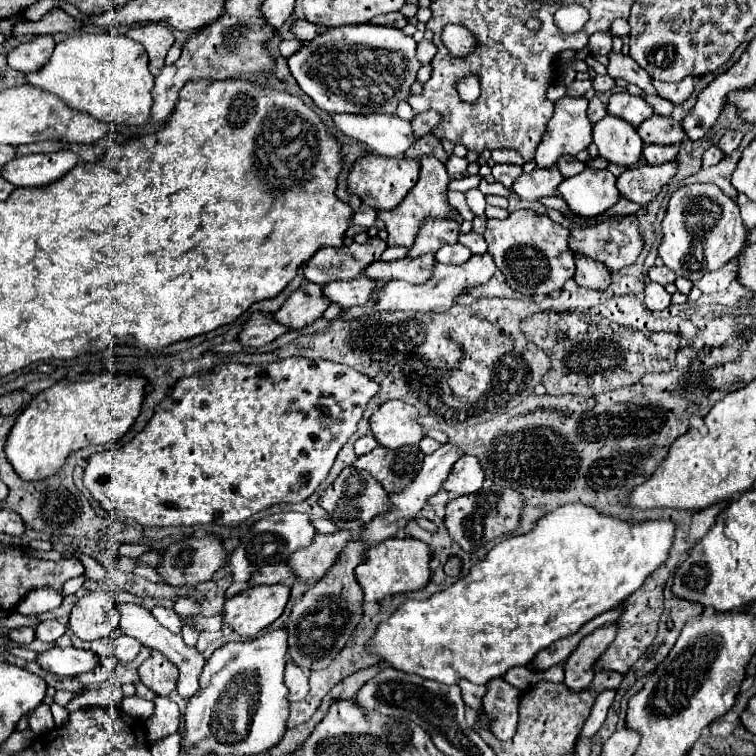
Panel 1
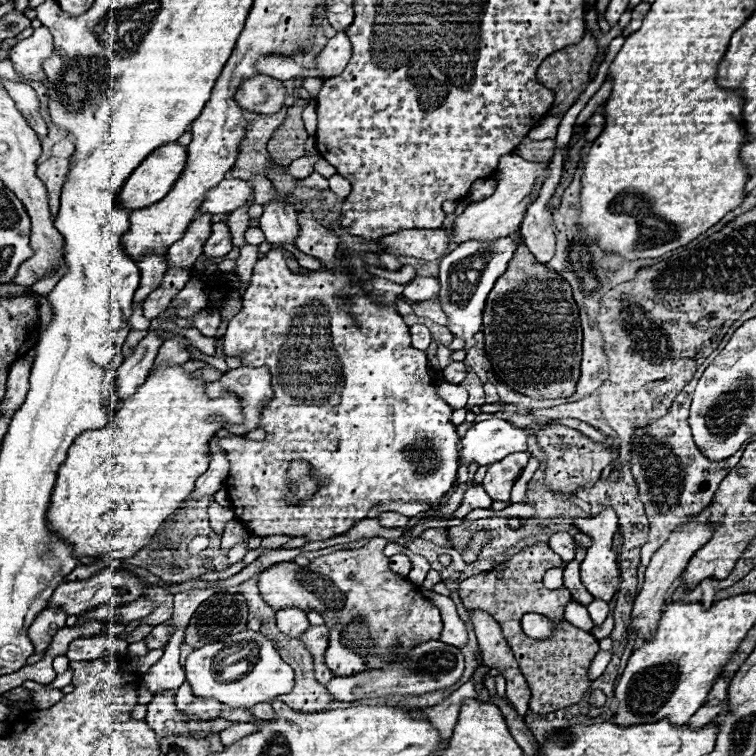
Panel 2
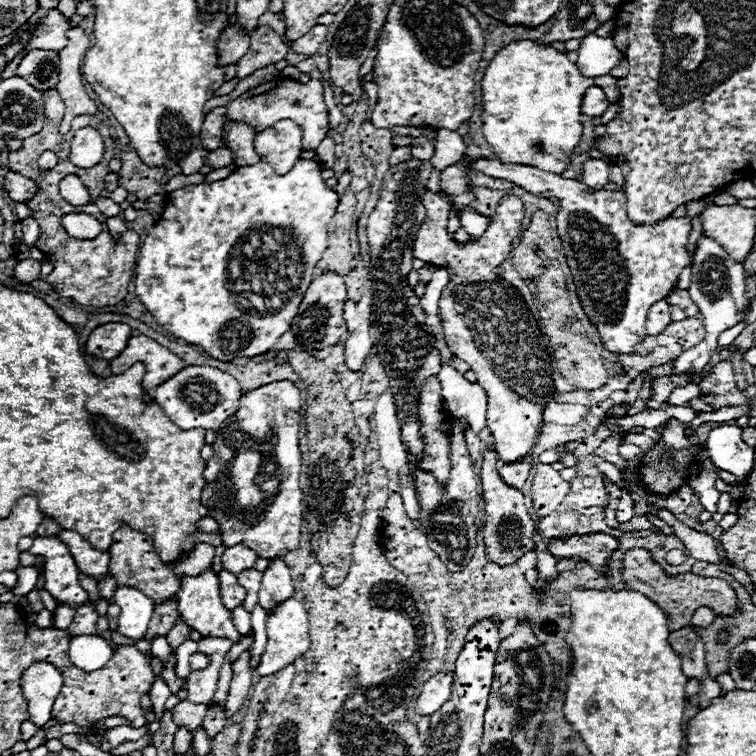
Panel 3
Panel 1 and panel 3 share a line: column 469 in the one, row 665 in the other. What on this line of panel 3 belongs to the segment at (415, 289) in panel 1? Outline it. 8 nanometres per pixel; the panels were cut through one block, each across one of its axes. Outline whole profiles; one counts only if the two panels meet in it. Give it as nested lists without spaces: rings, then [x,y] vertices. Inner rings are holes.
[[[296,598],[286,600],[284,604],[280,604],[266,622],[266,630],[268,630],[268,644],[266,644],[266,652],[262,656],[262,662],[258,666],[258,674],[260,676],[268,676],[274,674],[282,668],[286,668],[288,664],[294,664],[294,660],[298,660],[302,654],[308,652],[310,648],[310,634],[308,634],[308,612],[304,608],[304,604]]]

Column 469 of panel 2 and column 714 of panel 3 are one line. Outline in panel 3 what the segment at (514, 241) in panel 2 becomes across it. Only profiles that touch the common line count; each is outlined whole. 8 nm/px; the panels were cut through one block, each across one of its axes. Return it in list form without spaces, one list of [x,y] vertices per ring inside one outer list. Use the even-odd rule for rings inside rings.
[[[702,238],[698,244],[698,250],[696,250],[694,262],[692,262],[692,284],[690,284],[688,292],[704,316],[706,338],[704,338],[704,342],[696,344],[694,348],[680,354],[680,358],[674,362],[672,374],[688,372],[688,370],[702,372],[710,360],[708,356],[712,356],[712,350],[716,348],[718,334],[740,324],[740,322],[746,322],[750,316],[750,296],[746,294],[744,266],[740,262],[734,262],[728,256],[728,252],[718,242],[714,242],[712,238]]]

